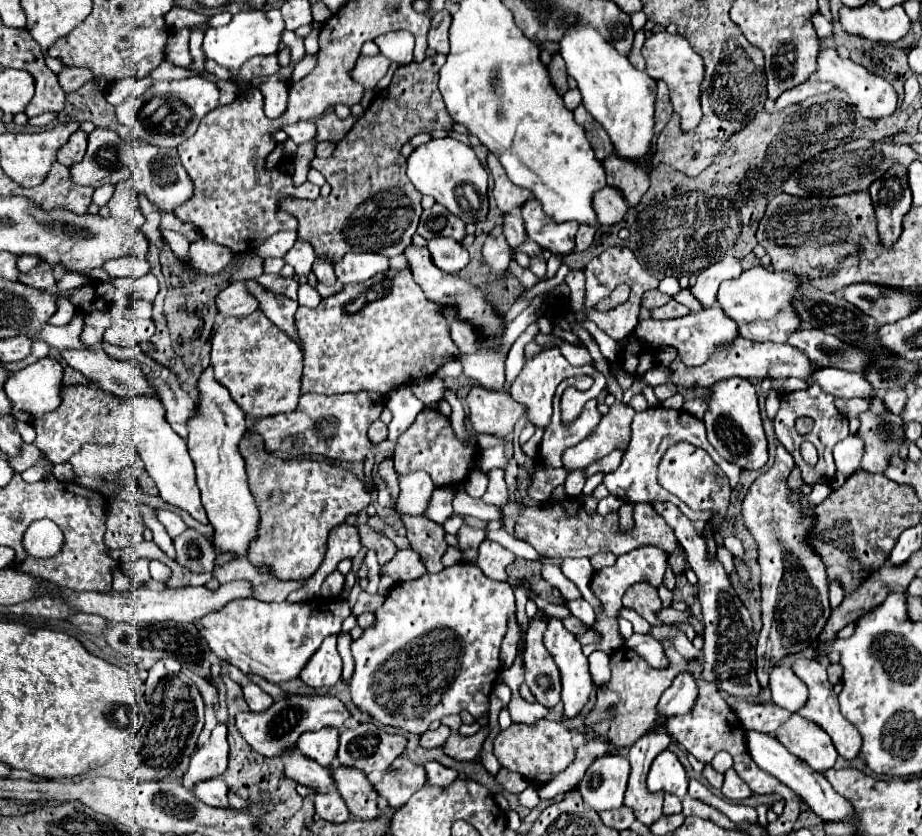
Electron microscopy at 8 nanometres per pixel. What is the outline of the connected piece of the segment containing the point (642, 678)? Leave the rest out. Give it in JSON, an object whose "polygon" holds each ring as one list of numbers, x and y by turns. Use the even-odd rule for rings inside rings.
{"polygon":[[665,645,665,653,671,661,667,669,653,669,643,657,639,657,633,649,621,647,615,653,611,653,611,679,607,685,601,685,597,689,597,701,593,709,585,715,585,727,589,733,593,733,597,739,605,739,617,749,631,747,645,731,649,731,657,719,657,701,661,693,671,685,673,677,679,671,693,671,699,677,699,667,689,667,687,659,683,659,679,653,673,653,669,645]]}

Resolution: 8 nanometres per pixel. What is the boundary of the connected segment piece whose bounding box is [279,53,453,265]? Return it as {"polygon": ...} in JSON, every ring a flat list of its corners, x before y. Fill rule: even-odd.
{"polygon":[[437,53,421,63,399,67,391,85,373,97,369,109,341,139,335,153,327,159,313,159,311,167,321,171,333,189,329,197,317,197,315,201,283,197,279,201,279,209,285,209,299,221,299,241,311,243,315,257,327,257,331,265,351,251,395,257,411,243,423,209,421,193,405,175,401,147,417,133,451,129,453,119,437,89,443,63,445,55]]}

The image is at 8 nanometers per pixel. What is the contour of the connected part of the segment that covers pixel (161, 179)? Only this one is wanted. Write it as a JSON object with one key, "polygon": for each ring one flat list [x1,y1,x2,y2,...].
{"polygon":[[135,141,133,155,135,165,131,167,131,183,135,191,147,195,147,199,157,207,157,211,173,211,193,195,193,181,181,165,177,149,161,149,143,141]]}

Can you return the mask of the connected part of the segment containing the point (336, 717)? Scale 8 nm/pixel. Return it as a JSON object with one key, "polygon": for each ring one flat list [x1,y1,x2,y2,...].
{"polygon":[[291,695,291,697,277,697,273,705,263,713,237,713,235,727,243,735,243,739,261,755,277,757,281,749,293,747,297,737,303,731,317,731,323,727,337,727,341,729,343,723,351,717,349,709,337,697,323,697,323,695]]}

